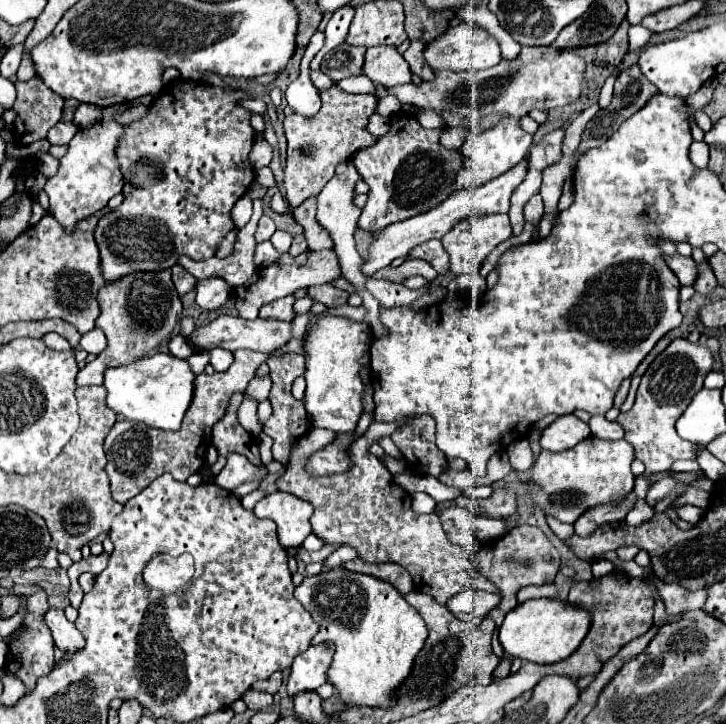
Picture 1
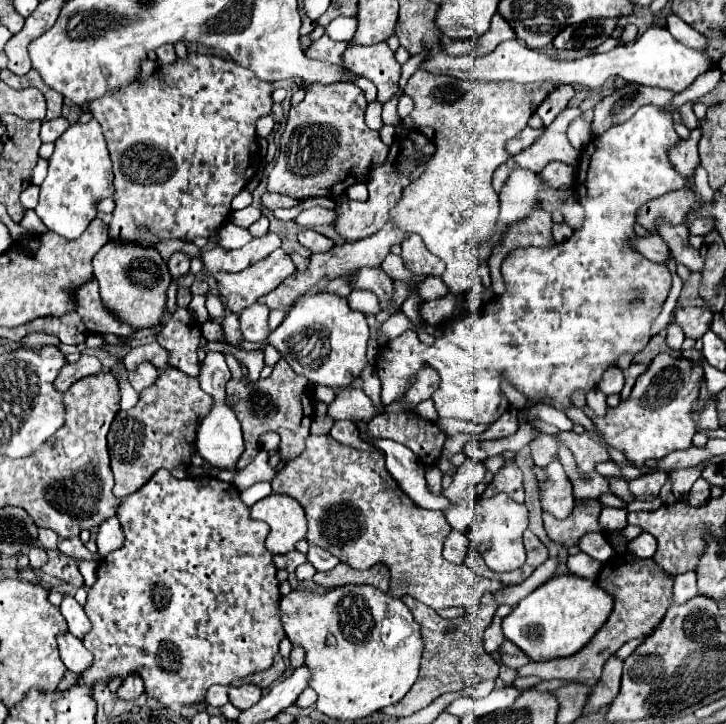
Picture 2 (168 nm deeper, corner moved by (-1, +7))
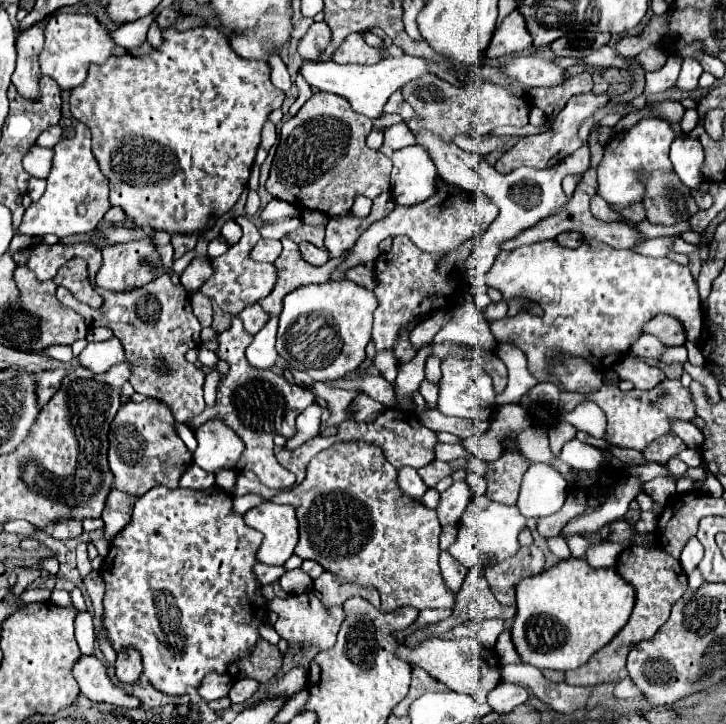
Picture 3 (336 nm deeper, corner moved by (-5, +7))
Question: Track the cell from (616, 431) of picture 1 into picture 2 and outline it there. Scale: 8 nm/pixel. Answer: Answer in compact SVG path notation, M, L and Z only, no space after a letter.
M591 390L587 394L587 406L593 410L597 418L603 418L607 414L607 404L605 404L605 394L601 390Z

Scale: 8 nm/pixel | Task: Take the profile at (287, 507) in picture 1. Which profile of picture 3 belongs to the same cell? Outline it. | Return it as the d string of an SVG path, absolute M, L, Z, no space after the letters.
M263 502L243 514L243 520L247 526L263 534L263 542L257 550L257 562L267 566L283 566L293 554L299 538L295 508Z

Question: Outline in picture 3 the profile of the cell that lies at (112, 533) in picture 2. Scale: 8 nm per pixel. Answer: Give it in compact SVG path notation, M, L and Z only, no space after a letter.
M111 488L107 500L105 500L105 508L103 508L103 522L105 522L105 538L113 540L115 534L129 524L131 520L131 512L133 512L133 502L135 498L119 492L117 488Z

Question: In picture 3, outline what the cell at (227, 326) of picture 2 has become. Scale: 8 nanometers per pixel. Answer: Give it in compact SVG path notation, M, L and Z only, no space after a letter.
M233 318L231 328L221 332L217 336L219 348L215 350L217 358L225 360L229 364L229 374L221 376L217 384L217 402L213 408L205 408L195 420L191 420L191 430L197 430L203 426L203 420L219 418L223 420L231 430L237 432L237 436L243 440L245 450L239 458L237 470L251 470L257 474L257 478L269 486L269 488L290 488L296 477L293 473L284 469L276 460L273 452L273 438L275 434L281 434L285 438L295 436L295 418L315 400L313 392L309 388L291 386L283 376L277 376L271 370L259 370L253 368L245 356L245 349L253 341L253 336L245 332L239 318Z

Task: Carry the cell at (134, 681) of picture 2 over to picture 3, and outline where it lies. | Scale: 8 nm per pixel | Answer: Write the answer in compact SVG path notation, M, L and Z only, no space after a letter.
M125 648L123 652L117 652L115 670L117 670L119 682L123 682L123 684L135 684L135 680L143 672L139 652L135 648Z

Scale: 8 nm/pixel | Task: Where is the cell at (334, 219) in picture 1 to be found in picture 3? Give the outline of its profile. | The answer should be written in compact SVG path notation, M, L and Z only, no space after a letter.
M285 218L285 220L279 220L279 222L261 224L261 226L259 226L259 234L261 234L261 238L279 240L279 238L283 238L287 232L293 232L295 228L299 228L301 224L303 224L301 218Z

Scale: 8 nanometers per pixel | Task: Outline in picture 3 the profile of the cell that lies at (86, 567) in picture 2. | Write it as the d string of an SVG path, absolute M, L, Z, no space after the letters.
M81 542L77 546L77 568L81 576L87 576L91 572L91 562L87 558L87 542Z

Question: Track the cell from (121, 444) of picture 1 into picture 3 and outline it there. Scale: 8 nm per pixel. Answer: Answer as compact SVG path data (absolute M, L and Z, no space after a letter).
M147 398L143 402L129 402L119 408L109 430L109 468L115 476L115 488L135 498L149 488L175 488L181 474L191 466L193 458L183 440L173 430L173 414L165 402Z

